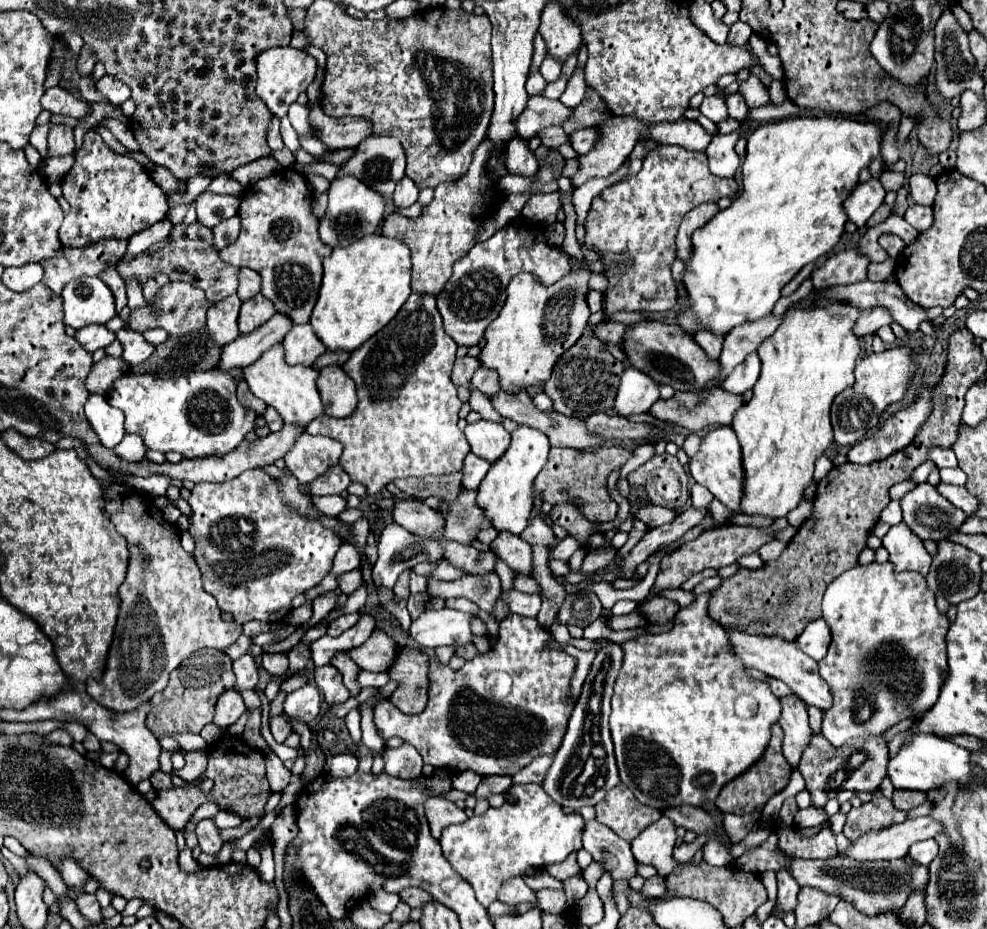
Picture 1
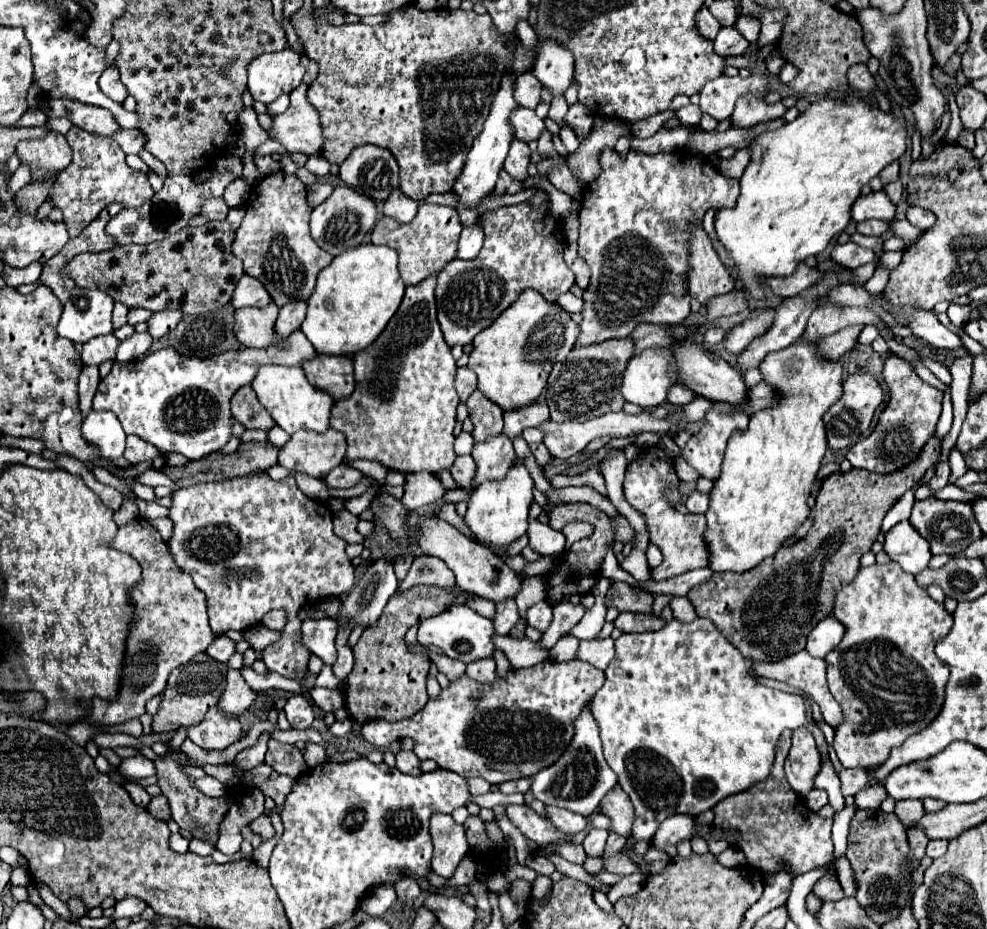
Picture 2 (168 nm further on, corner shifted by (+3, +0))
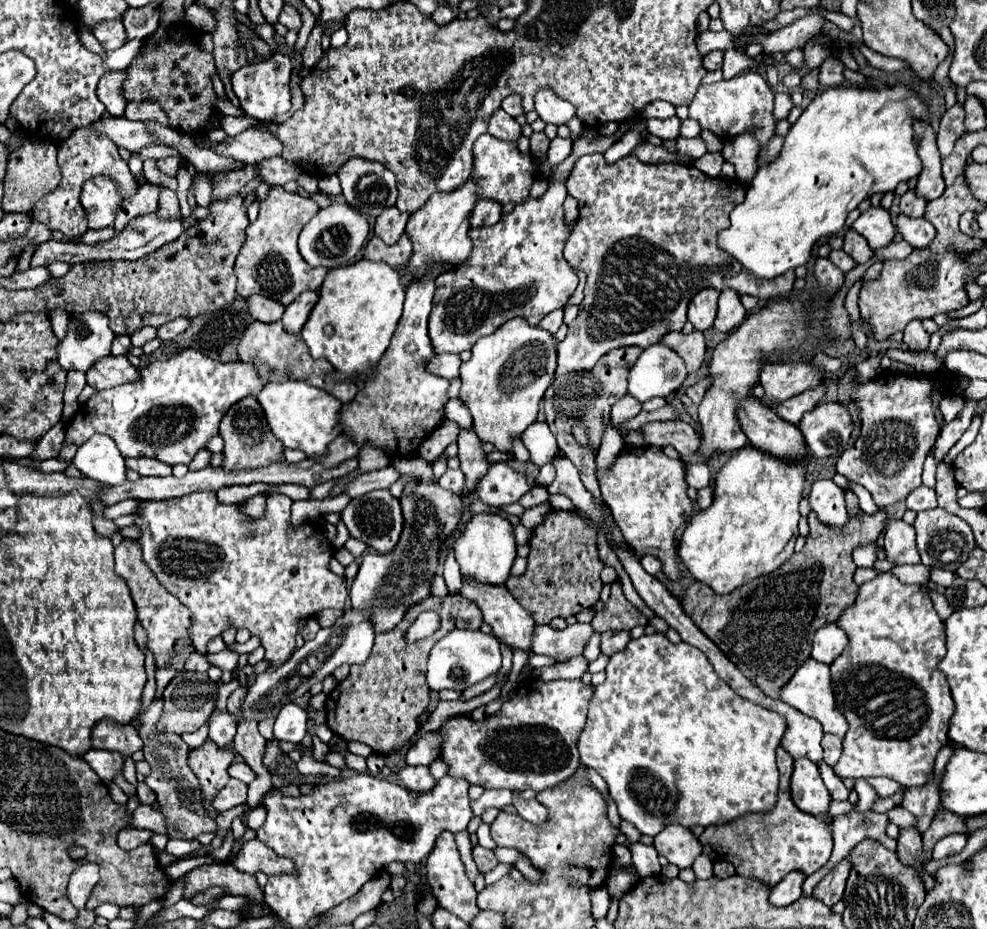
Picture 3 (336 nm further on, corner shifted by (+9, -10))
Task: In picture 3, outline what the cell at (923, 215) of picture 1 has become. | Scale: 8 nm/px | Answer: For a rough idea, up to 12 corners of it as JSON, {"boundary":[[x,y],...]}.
{"boundary":[[897,216],[897,230],[915,248],[935,238],[925,218]]}

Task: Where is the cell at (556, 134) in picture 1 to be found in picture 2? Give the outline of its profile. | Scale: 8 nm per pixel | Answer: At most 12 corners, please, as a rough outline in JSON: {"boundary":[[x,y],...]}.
{"boundary":[[515,110],[511,126],[515,138],[537,140],[545,130],[535,110]]}

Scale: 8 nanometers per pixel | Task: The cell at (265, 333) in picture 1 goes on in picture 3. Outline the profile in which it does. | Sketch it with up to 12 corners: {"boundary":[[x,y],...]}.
{"boundary":[[303,292],[287,306],[281,322],[299,334],[319,294]]}

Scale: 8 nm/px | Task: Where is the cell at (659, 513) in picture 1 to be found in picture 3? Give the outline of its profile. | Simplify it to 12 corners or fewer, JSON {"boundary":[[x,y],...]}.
{"boundary":[[549,502],[529,508],[521,524],[533,530],[551,510]]}

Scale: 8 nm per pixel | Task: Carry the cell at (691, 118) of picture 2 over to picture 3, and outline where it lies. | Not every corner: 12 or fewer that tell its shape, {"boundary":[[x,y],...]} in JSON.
{"boundary":[[677,116],[645,120],[647,130],[663,140],[681,134]]}

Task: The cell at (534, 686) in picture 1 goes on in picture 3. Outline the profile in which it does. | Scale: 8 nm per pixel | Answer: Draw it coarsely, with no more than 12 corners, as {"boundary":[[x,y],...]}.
{"boundary":[[523,678],[437,730],[449,776],[541,792],[581,764],[593,684]]}

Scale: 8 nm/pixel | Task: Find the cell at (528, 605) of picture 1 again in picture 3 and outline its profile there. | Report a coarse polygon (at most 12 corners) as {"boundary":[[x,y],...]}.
{"boundary":[[537,624],[531,652],[565,662],[583,652],[591,624]]}

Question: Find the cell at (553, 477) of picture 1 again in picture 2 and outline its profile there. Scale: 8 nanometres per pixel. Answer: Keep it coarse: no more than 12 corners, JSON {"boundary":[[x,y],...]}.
{"boundary":[[531,444],[531,452],[539,466],[545,466],[551,458],[545,444]]}

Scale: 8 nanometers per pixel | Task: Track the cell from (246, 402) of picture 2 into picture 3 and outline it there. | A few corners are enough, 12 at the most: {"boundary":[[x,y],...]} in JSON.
{"boundary":[[255,396],[229,408],[219,434],[225,470],[281,456]]}

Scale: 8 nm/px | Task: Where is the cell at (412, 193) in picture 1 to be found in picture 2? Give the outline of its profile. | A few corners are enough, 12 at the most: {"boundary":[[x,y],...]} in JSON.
{"boundary":[[393,190],[387,198],[385,216],[405,224],[415,218],[415,200]]}

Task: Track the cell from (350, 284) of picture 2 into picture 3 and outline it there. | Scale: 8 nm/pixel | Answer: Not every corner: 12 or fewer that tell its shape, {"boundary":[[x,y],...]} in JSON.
{"boundary":[[387,262],[329,270],[301,330],[337,380],[377,366],[405,290]]}

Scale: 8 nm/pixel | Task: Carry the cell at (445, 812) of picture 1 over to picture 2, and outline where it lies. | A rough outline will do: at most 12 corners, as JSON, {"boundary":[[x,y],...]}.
{"boundary":[[433,814],[431,870],[451,878],[469,852],[465,828]]}

